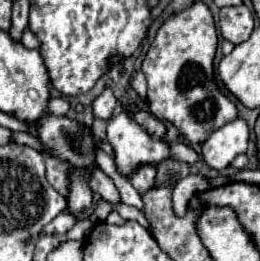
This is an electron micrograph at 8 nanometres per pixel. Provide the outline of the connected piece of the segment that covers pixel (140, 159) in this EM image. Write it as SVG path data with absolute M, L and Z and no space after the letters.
M120 112L118 116L114 116L110 122L108 122L108 142L114 150L114 162L116 162L116 168L122 176L130 178L140 166L158 166L160 162L164 160L178 160L178 162L186 162L186 164L196 164L200 160L198 152L186 144L186 142L162 142L162 140L152 140L126 112Z

